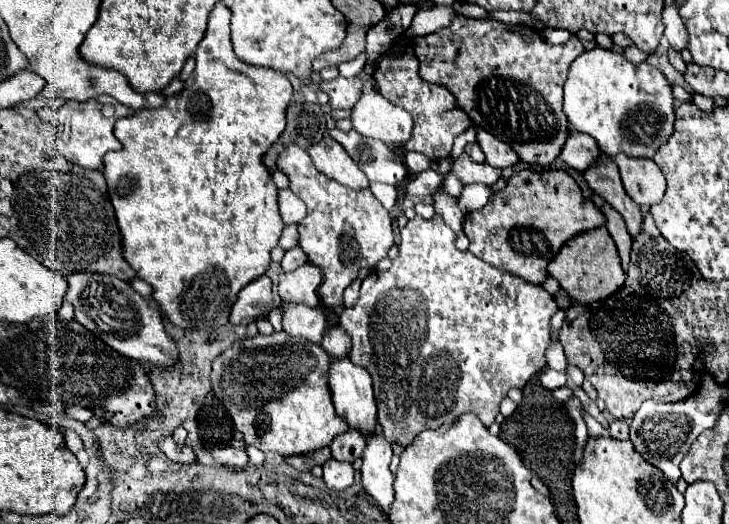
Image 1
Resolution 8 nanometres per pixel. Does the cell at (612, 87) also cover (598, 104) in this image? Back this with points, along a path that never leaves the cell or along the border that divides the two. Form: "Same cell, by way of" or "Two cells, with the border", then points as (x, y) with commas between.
Same cell, by way of (605, 95)

